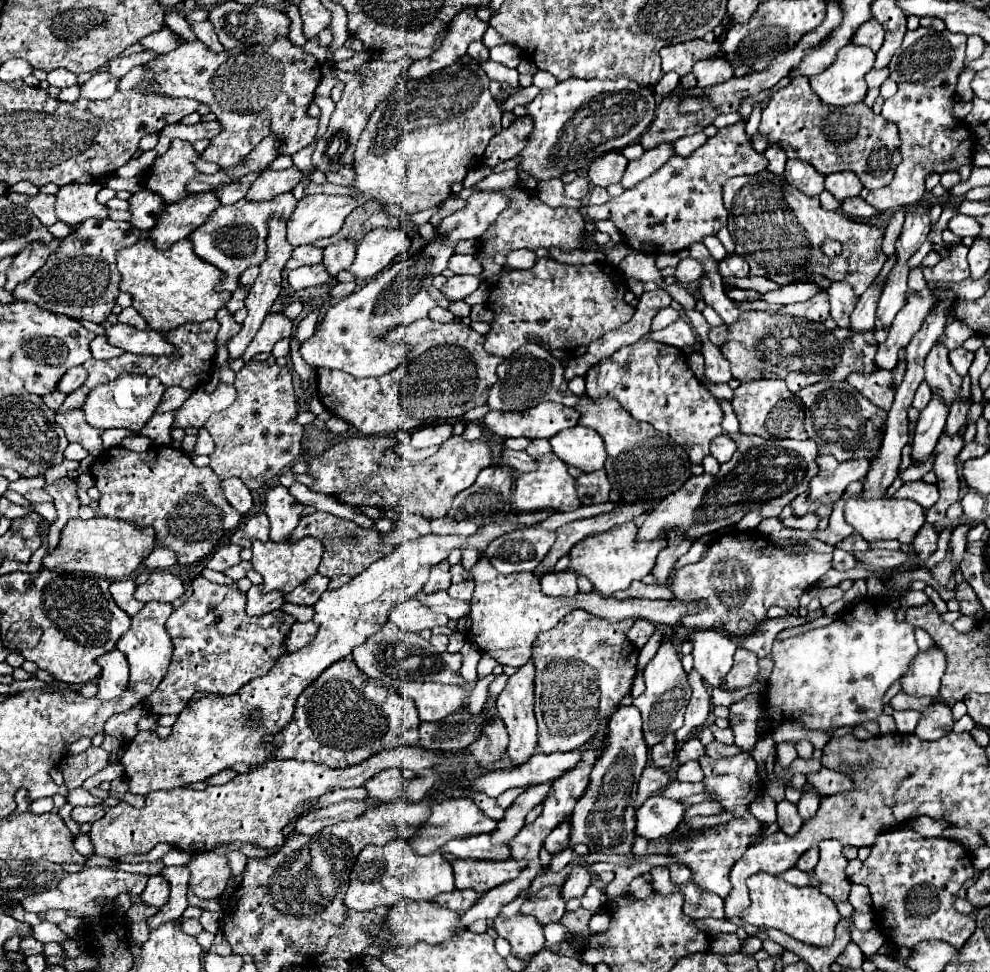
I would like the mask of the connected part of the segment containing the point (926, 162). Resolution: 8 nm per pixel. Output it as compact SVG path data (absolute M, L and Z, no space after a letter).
M918 28L914 32L906 32L904 38L904 48L900 48L892 62L890 62L890 78L898 84L898 92L884 102L882 116L890 122L898 124L900 130L900 140L902 140L902 164L896 168L894 180L876 190L870 192L866 202L872 204L874 208L886 212L890 208L900 208L918 202L924 196L924 178L930 172L948 172L948 170L958 170L962 164L972 164L972 152L974 152L974 142L972 132L960 124L952 116L952 104L956 96L956 82L964 66L964 52L966 52L966 36L964 34L952 34L948 30L934 30L934 28Z

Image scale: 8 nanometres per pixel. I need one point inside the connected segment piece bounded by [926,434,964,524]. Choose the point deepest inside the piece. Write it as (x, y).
(947, 449)

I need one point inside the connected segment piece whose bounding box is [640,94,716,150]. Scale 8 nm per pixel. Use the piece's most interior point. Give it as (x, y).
(669, 124)

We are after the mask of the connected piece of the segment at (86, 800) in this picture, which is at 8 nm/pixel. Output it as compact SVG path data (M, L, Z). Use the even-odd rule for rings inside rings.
M82 786L80 788L74 788L70 794L68 794L68 804L76 806L76 804L82 804L82 806L94 806L94 804L102 804L102 798L94 798L88 790L84 790Z

